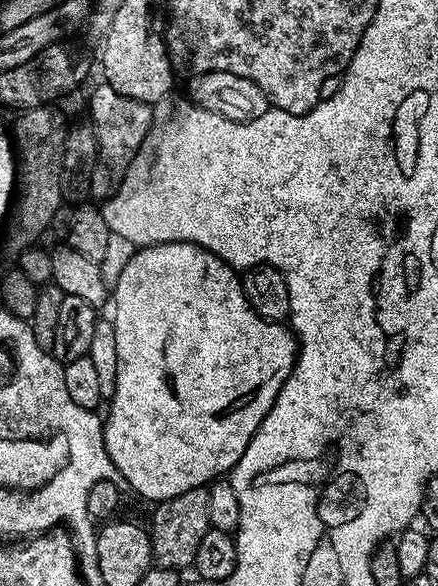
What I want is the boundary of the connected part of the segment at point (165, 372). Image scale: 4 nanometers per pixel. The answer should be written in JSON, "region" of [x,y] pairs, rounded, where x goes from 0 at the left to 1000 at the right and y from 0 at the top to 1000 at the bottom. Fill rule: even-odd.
{"region":[[[381,413],[358,420],[331,420],[313,425],[308,432],[276,457],[274,469],[265,474],[265,488],[260,481],[265,531],[253,531],[251,541],[260,553],[260,582],[269,587],[269,638],[260,655],[260,676],[244,688],[247,713],[242,706],[233,720],[237,763],[281,828],[290,834],[295,829],[315,848],[331,850],[347,857],[345,860],[363,860],[388,855],[397,846],[416,846],[416,840],[473,831],[539,797],[580,737],[600,729],[607,703],[616,703],[644,655],[662,642],[676,618],[680,585],[674,570],[648,549],[612,549],[575,529],[575,520],[557,503],[550,469],[516,452],[489,430],[438,413]]]}

